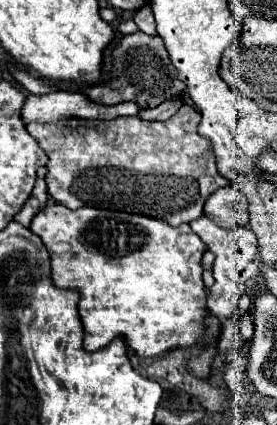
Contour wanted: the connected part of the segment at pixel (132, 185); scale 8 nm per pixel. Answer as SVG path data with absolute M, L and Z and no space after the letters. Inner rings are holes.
M183 104L177 114L173 114L165 122L147 122L137 116L115 118L115 120L81 120L69 118L51 124L29 124L29 134L39 142L39 146L49 156L49 174L47 174L47 190L49 194L63 206L77 210L83 206L119 210L149 216L155 220L163 220L169 226L179 226L183 222L197 220L203 214L205 200L217 188L229 184L217 170L217 162L213 158L213 150L209 150L209 140L199 138L197 124L201 116L199 112Z

